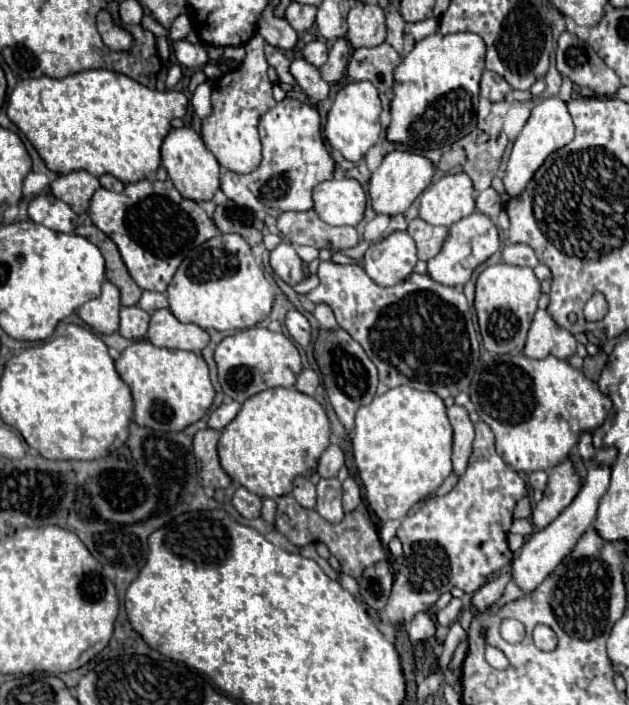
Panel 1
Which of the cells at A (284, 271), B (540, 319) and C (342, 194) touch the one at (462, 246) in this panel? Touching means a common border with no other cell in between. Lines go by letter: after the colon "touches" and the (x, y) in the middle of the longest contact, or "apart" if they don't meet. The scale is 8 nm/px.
A: apart
B: apart
C: apart

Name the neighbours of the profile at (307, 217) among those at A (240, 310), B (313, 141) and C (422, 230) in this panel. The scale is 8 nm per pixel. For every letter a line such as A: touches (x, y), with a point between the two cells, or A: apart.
A: apart
B: touches (294, 210)
C: apart

